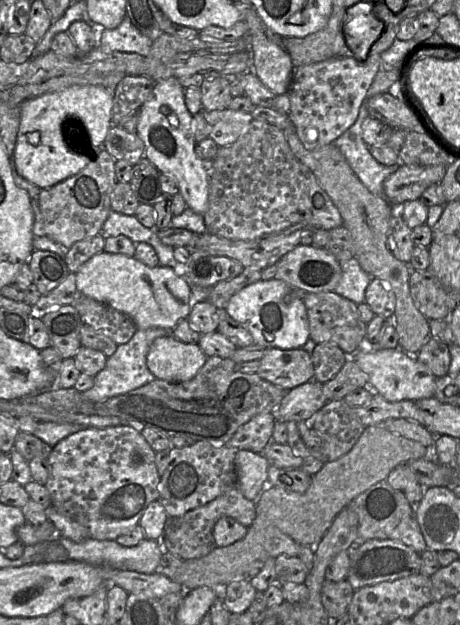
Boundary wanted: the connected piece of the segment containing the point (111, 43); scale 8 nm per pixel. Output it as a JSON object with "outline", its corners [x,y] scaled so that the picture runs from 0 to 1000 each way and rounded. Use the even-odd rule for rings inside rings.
{"outline":[[[272,26],[248,46],[226,46],[213,54],[213,74],[224,82],[261,82],[320,90],[333,64],[304,53]]]}

